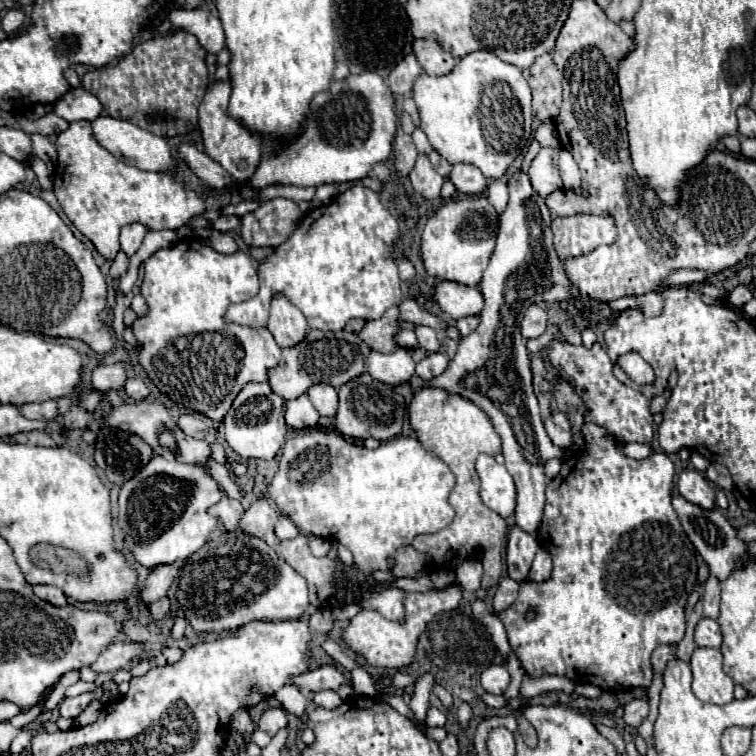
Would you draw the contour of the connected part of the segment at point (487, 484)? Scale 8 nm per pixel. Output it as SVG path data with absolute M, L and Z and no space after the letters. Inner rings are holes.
M478 456L476 470L482 480L480 498L482 502L498 512L504 520L514 520L514 508L516 508L516 486L510 476L510 472L498 464L492 456Z

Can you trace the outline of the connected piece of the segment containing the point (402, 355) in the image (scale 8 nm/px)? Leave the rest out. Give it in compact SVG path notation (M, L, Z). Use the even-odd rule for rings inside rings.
M398 348L390 354L372 352L366 360L366 372L374 376L374 380L390 386L410 382L410 378L414 376L414 368L416 362L412 360L410 350L406 348Z

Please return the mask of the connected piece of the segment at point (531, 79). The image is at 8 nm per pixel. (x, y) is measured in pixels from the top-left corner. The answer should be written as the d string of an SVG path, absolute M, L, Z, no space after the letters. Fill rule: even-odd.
M550 54L540 56L530 68L524 70L524 78L532 88L532 112L534 116L544 122L552 124L558 116L560 102L562 102L562 84L560 72L552 62Z

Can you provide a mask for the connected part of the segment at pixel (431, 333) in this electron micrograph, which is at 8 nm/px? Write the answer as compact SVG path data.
M414 326L416 338L418 338L418 348L416 348L416 362L426 356L426 352L438 352L440 350L440 340L434 328L430 326Z

